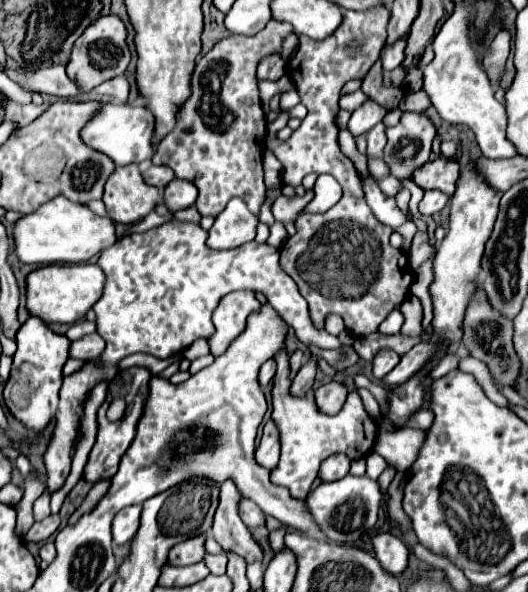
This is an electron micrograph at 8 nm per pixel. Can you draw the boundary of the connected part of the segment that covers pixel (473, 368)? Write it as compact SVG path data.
M460 358L458 362L458 368L460 370L466 370L466 372L472 372L476 376L476 380L480 380L480 384L484 386L484 392L488 392L488 396L498 404L498 406L510 406L508 398L502 396L496 386L492 384L492 378L490 378L490 370L476 358Z

